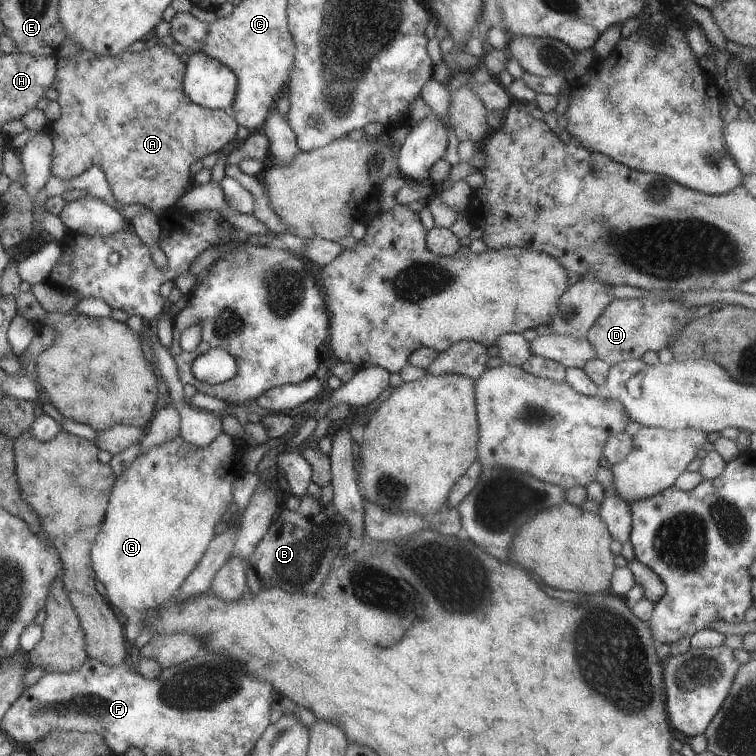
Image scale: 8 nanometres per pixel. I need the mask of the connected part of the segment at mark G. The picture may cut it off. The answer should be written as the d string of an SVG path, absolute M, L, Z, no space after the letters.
M221 431L206 447L199 448L185 441L177 434L171 440L162 442L157 446L152 446L148 451L138 453L129 466L126 466L121 473L115 477L115 480L110 484L106 507L102 521L99 525L99 530L92 542L89 558L90 567L94 577L103 584L105 588L105 598L107 602L112 604L112 609L116 612L121 612L123 615L139 614L141 612L151 611L156 607L161 607L167 604L170 598L174 596L179 585L185 580L185 577L195 568L197 561L203 556L205 547L209 541L215 536L215 524L221 520L221 515L226 511L226 506L232 502L232 484L235 479L242 473L241 457L243 451L248 447L248 444L241 447L236 447L235 439L223 431Z

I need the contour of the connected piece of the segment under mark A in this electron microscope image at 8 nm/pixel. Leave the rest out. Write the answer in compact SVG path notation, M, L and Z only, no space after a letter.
M152 45L141 49L139 52L121 51L117 56L101 56L91 51L79 51L75 56L56 59L56 71L52 86L57 91L57 104L60 106L60 116L55 121L49 122L48 135L52 140L52 157L50 160L51 174L61 180L67 180L74 176L79 176L84 170L91 166L99 166L104 172L105 180L108 184L111 196L117 204L130 205L131 203L140 205L145 209L152 210L158 217L167 211L167 208L174 206L183 193L188 191L193 185L189 166L199 158L203 158L213 152L221 151L223 146L235 137L238 124L233 120L231 112L225 109L208 109L193 104L185 98L181 90L181 80L184 80L184 63L177 58L169 47Z

